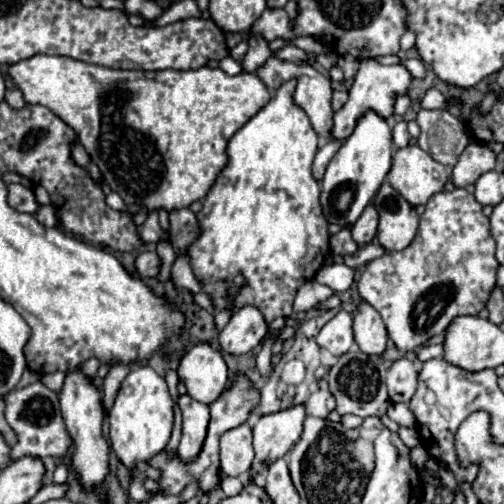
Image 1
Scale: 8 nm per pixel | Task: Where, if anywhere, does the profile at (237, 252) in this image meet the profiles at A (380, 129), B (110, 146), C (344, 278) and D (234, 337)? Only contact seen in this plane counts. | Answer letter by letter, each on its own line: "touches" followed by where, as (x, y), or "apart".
A: touches (321, 204)
B: touches (229, 142)
C: touches (318, 271)
D: touches (257, 309)

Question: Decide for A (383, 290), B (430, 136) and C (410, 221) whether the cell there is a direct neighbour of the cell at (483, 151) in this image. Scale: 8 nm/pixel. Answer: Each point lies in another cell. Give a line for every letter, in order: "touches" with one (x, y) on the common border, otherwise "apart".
A: touches (461, 187)
B: touches (459, 155)
C: apart

